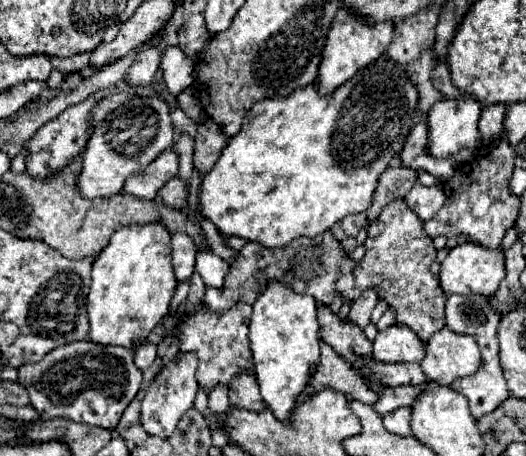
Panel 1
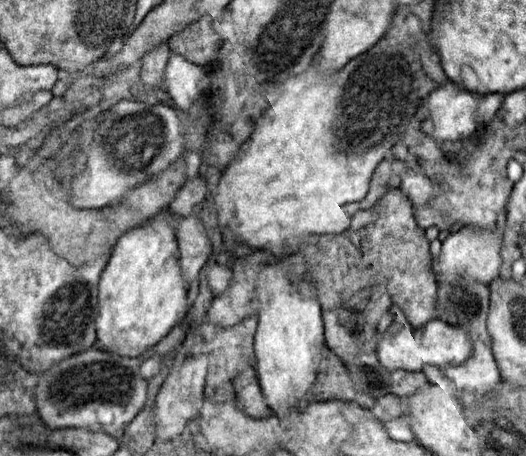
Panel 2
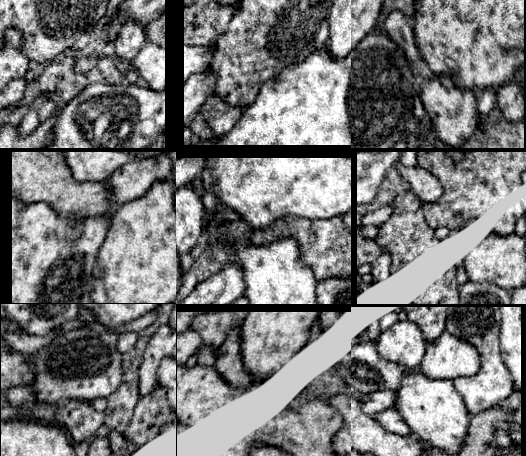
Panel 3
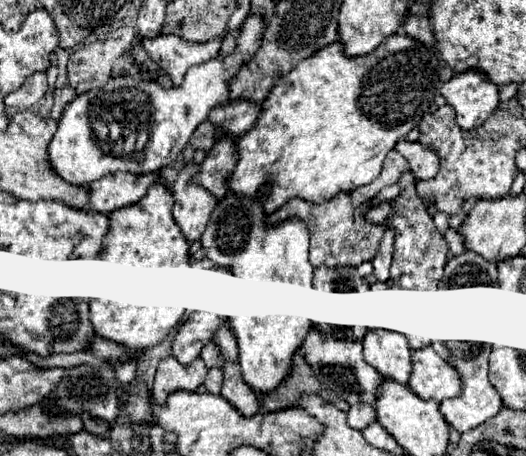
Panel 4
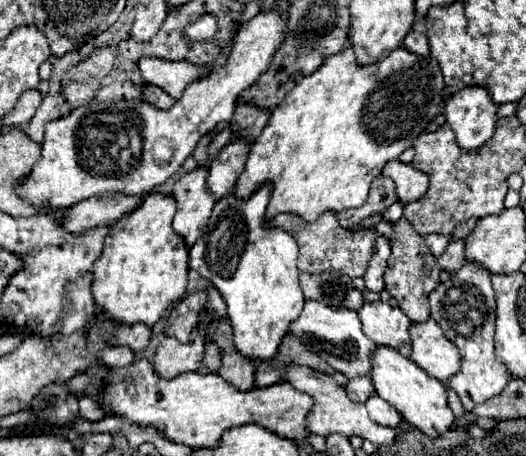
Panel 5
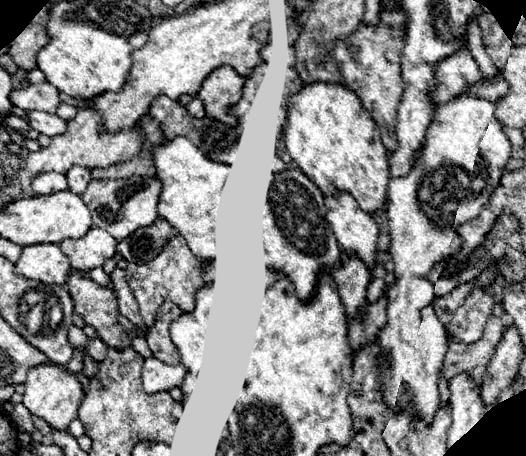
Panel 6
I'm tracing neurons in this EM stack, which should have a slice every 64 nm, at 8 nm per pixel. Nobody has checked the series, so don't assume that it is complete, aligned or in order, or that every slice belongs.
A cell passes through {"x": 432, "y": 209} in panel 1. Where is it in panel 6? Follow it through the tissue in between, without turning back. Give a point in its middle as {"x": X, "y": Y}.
{"x": 156, "y": 376}

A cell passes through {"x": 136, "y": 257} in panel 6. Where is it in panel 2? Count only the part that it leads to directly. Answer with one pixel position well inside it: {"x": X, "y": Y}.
{"x": 347, "y": 330}

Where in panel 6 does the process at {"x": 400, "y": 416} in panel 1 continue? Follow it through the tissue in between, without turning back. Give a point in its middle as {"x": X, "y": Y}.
{"x": 48, "y": 183}

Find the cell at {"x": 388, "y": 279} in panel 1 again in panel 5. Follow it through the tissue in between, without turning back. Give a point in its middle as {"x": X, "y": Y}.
{"x": 413, "y": 273}

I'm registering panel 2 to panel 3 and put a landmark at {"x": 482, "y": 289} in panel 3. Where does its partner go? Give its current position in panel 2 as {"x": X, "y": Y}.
{"x": 460, "y": 280}

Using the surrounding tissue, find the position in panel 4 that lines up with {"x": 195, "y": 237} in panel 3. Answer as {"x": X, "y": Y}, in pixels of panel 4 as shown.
{"x": 201, "y": 234}

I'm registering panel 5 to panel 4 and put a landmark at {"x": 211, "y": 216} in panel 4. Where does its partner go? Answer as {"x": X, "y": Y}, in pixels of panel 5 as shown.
{"x": 209, "y": 229}

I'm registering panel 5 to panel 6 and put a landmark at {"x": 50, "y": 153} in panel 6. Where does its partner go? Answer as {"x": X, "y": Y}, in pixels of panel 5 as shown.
{"x": 358, "y": 426}

